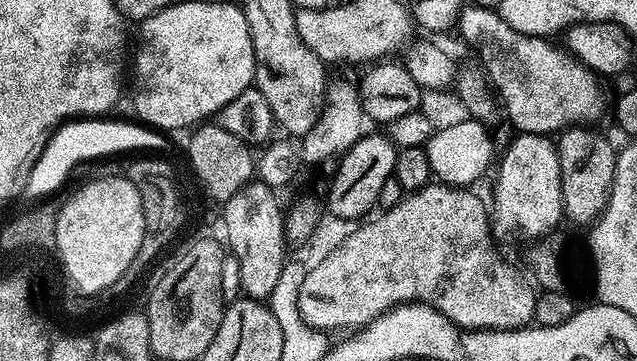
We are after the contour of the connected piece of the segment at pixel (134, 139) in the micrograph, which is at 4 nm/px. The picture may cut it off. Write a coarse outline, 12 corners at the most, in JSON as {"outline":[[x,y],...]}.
{"outline":[[117,118],[55,131],[29,167],[25,193],[49,197],[79,163],[162,150],[161,131]]}

